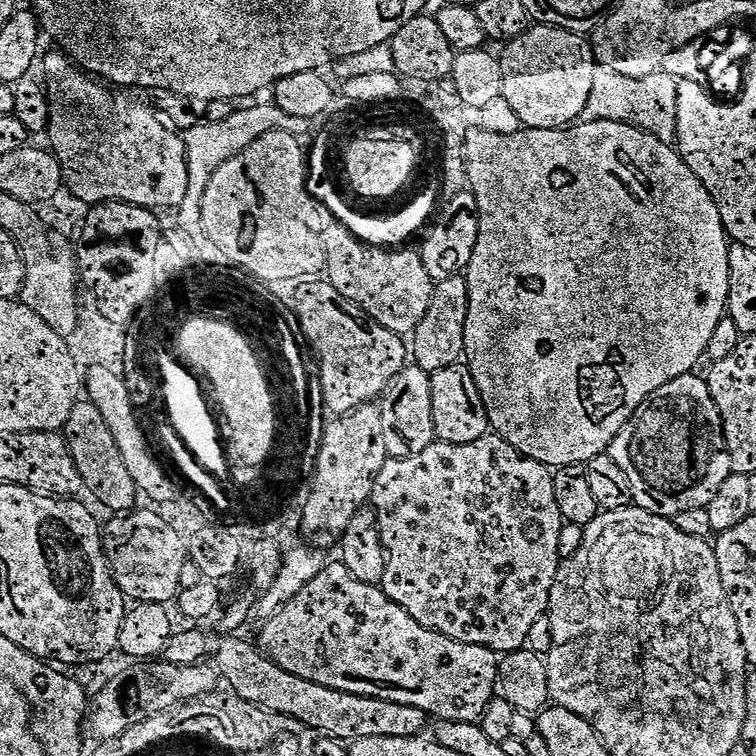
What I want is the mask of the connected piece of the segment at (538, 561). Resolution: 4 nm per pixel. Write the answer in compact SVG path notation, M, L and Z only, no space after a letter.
M495 434L483 436L469 444L434 443L426 450L422 450L422 454L414 454L414 458L389 458L382 466L382 470L378 470L370 504L376 509L382 546L388 556L384 571L388 578L388 586L384 593L398 606L402 606L402 610L406 610L410 618L414 618L423 628L441 632L451 640L463 644L477 644L499 654L519 652L527 645L524 643L527 642L528 635L535 630L536 623L539 620L541 623L545 619L550 602L550 590L554 586L562 563L560 535L563 534L564 528L566 529L566 521L556 501L553 469L547 464L526 458L518 450L514 450L510 442Z

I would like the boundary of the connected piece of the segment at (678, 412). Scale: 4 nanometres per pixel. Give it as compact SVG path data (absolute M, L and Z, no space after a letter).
M697 374L679 376L678 378L674 378L674 382L670 382L666 386L659 388L645 404L638 406L636 413L626 422L626 426L622 426L622 430L616 435L612 445L608 447L607 455L611 456L614 462L618 462L618 467L625 472L626 478L630 478L632 504L635 505L635 507L638 506L637 509L639 509L640 512L648 512L651 516L674 518L678 514L682 514L682 510L707 508L708 503L714 498L714 494L718 494L718 486L722 486L722 482L726 482L726 478L734 475L732 471L732 459L728 453L728 443L724 437L724 423L720 417L720 411L714 402L714 398L710 394L707 379L705 379L703 375L696 375Z

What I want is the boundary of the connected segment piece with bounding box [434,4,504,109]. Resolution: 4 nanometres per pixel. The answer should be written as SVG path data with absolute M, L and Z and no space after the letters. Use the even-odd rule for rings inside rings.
M452 4L440 13L435 13L434 18L438 26L442 26L442 34L446 34L446 38L457 51L450 77L450 84L456 87L457 101L480 109L495 105L495 100L499 101L504 94L504 79L499 59L488 52L468 52L471 48L480 48L486 44L486 37L475 11L471 7L463 8L460 4Z

